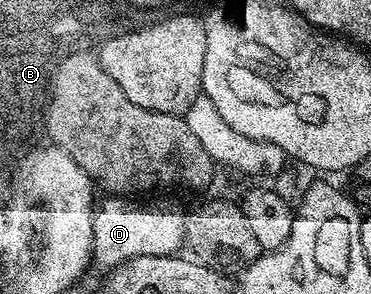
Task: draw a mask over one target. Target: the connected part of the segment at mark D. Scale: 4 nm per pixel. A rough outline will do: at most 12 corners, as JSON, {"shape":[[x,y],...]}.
{"shape":[[107,198],[94,209],[94,267],[174,256],[175,212]]}

